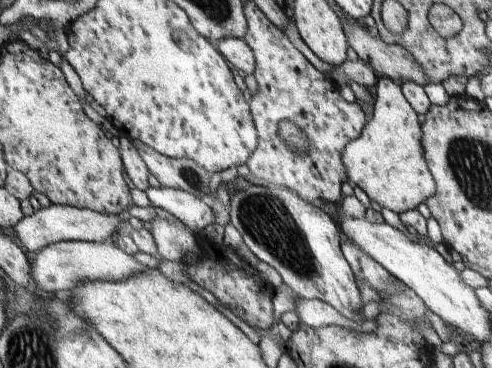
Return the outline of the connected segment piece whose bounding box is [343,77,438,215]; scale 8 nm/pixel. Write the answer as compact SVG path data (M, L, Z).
M380 77L374 91L376 111L361 138L348 144L343 160L350 183L366 190L372 201L397 215L417 209L438 189L423 154L423 130L415 108L408 103L402 85Z

